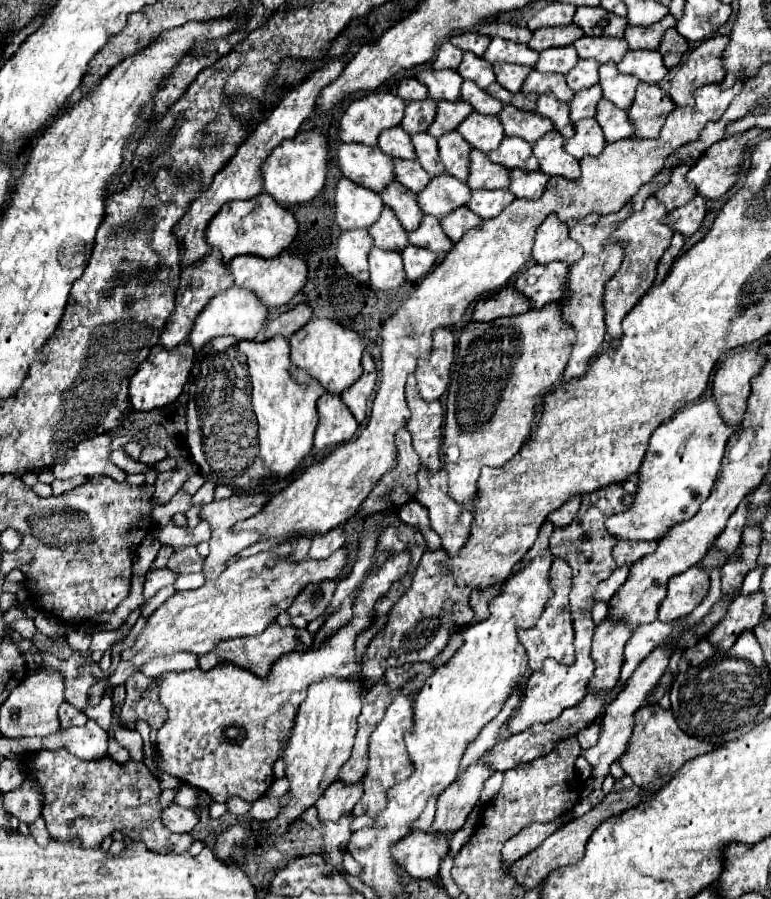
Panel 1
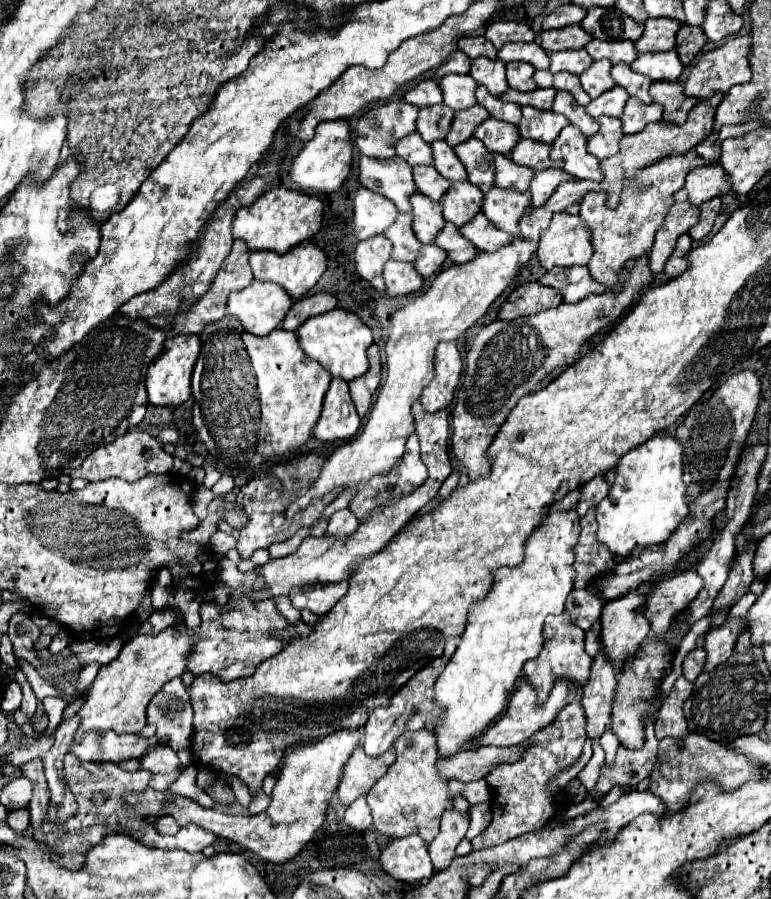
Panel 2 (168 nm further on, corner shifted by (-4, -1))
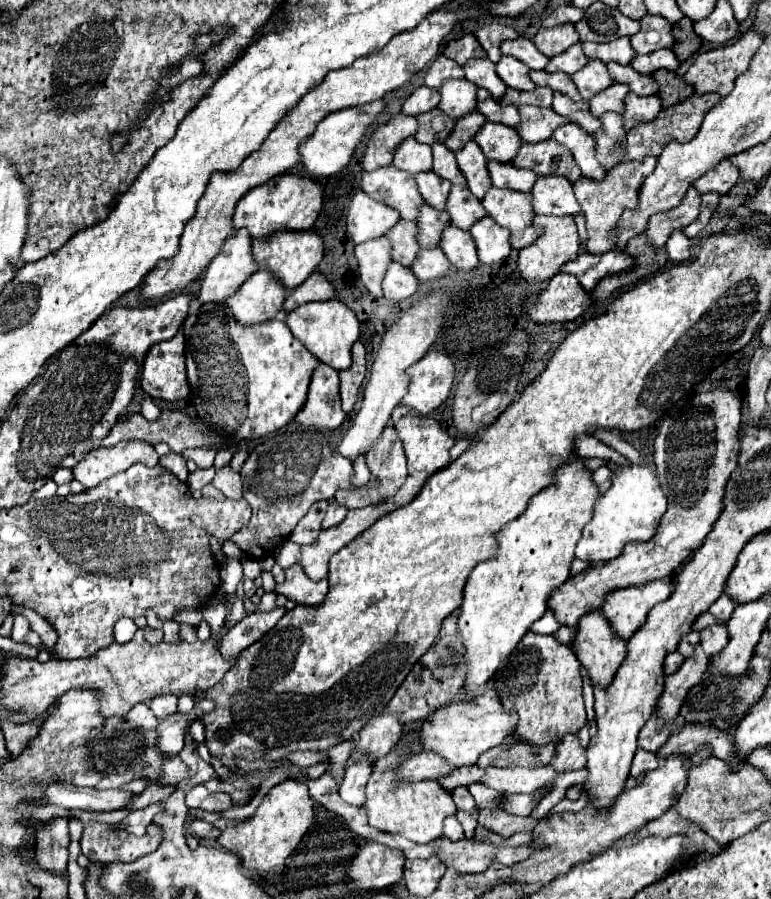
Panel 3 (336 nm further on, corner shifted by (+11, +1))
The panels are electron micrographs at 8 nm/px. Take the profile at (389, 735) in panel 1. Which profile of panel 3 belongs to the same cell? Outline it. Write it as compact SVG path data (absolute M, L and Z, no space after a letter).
M398 749L388 753L386 757L378 759L374 763L374 773L370 775L370 781L366 785L366 811L368 811L368 823L384 833L396 833L402 835L414 843L430 843L434 839L444 837L444 819L448 815L456 815L456 805L452 801L452 795L444 791L440 785L428 785L428 783L396 783L396 767L398 767L400 755Z

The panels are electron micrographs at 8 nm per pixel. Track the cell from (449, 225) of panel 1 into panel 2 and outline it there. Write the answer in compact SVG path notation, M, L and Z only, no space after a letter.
M477 213L469 223L461 225L459 233L479 251L497 251L511 241L511 235L497 229L483 213Z

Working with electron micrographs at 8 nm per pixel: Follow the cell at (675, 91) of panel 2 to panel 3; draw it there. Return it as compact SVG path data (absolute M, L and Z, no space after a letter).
M656 71L652 73L652 79L660 85L660 99L662 99L662 107L670 107L674 103L680 103L680 101L686 101L692 93L694 93L694 87L688 85L682 77L678 77L676 73L672 71Z

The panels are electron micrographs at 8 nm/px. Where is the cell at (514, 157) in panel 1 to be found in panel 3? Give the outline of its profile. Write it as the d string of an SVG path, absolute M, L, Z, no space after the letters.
M554 139L540 143L522 143L522 149L512 161L516 167L532 169L538 175L564 175L570 183L580 179L580 169L576 167L572 153L566 147L560 147Z

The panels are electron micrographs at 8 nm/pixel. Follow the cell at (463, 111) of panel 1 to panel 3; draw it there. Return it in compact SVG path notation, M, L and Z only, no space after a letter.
M472 111L470 115L462 117L456 121L456 127L452 131L452 135L444 141L444 145L450 149L450 151L458 151L460 147L464 147L464 143L468 143L470 139L474 139L476 131L486 123L484 115L478 113L478 111Z

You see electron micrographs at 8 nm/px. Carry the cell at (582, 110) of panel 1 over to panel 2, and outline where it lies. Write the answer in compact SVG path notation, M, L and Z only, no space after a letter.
M613 87L605 93L601 93L597 99L593 99L585 111L591 117L599 117L599 115L607 115L607 117L619 117L623 113L625 101L627 101L627 91L623 87Z

